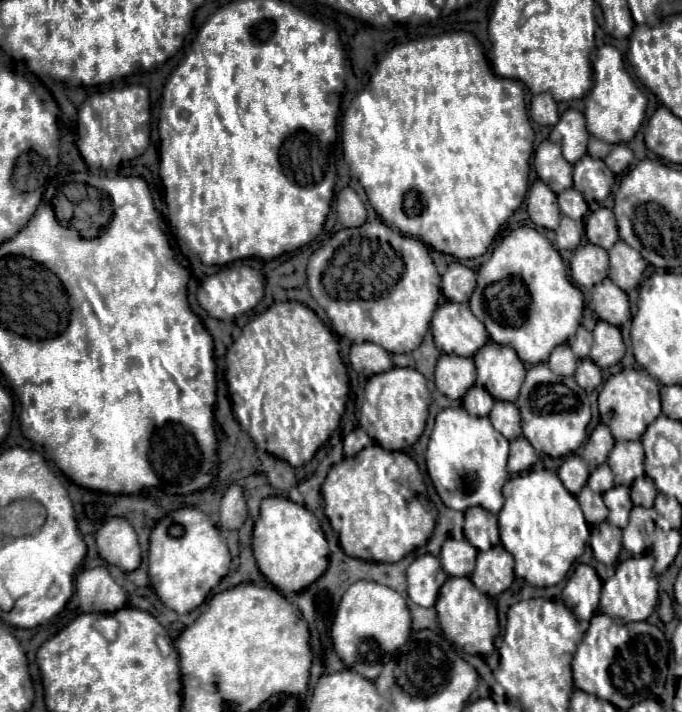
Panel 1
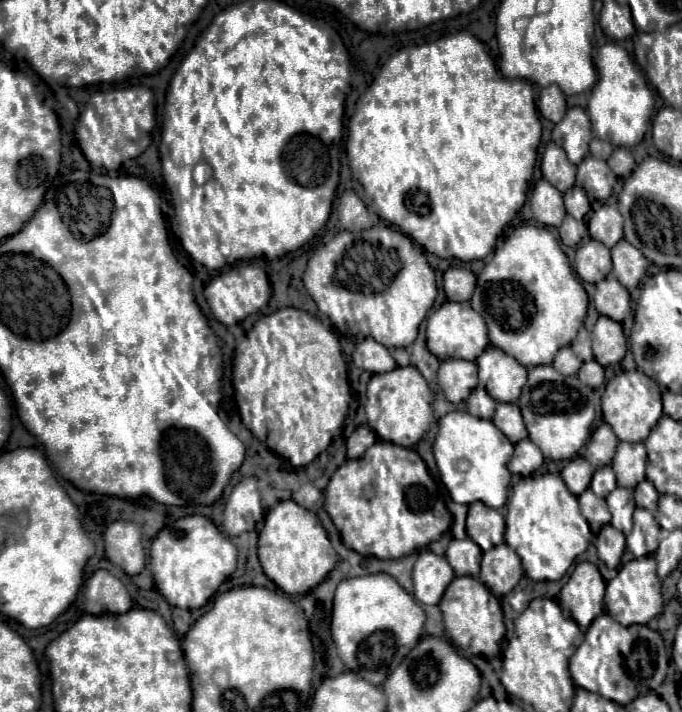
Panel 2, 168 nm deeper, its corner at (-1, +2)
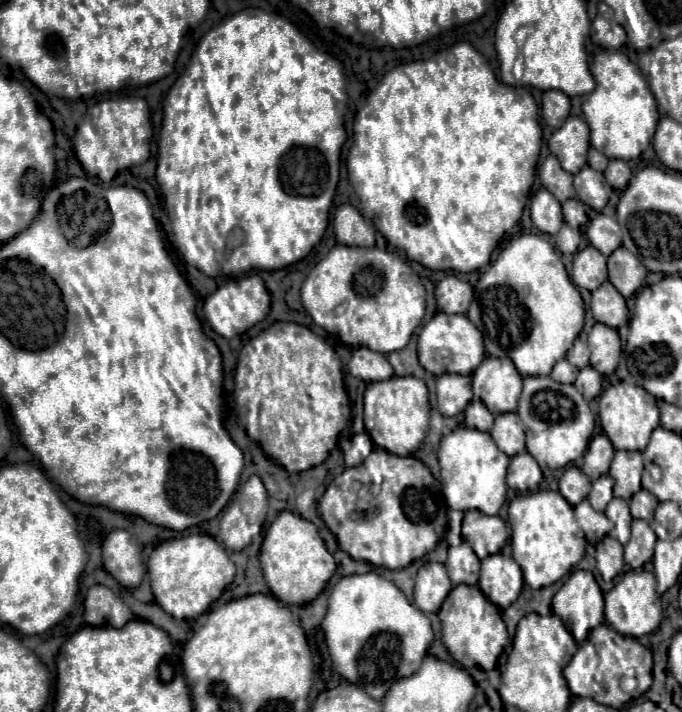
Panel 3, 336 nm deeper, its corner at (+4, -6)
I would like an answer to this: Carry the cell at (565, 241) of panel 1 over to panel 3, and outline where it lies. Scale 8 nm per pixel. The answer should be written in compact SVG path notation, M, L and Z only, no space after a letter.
M564 223L562 229L560 229L558 235L556 235L556 247L558 247L562 253L570 255L570 253L576 253L578 245L580 245L580 231L578 231L578 229L572 229L572 227L568 227L568 225Z

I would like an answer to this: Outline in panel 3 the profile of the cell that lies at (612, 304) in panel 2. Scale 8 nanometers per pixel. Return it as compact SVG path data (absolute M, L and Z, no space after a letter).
M610 281L602 283L594 293L592 293L592 303L590 303L592 315L598 323L604 323L608 327L620 327L628 319L628 309L624 297L612 287Z

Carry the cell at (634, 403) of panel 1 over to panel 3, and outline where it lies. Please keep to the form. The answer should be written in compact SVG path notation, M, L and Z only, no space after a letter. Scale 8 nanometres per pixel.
M626 381L610 385L600 395L598 415L600 415L600 425L608 435L608 439L612 441L614 449L626 449L626 451L644 451L652 431L660 425L656 397L644 391L644 387Z

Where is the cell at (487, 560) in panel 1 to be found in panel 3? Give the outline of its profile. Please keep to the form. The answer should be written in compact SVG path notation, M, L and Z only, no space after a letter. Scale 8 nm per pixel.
M496 553L496 555L488 555L488 559L482 561L478 585L494 605L504 609L516 601L518 589L522 589L524 579L522 575L518 577L518 563L512 557L504 553Z

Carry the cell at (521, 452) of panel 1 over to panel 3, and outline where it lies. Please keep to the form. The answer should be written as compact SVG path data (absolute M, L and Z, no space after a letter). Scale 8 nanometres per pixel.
M524 451L510 459L508 485L512 489L518 489L522 493L532 493L538 489L540 481L542 481L542 471L540 471L536 459L532 459L532 455L528 455Z

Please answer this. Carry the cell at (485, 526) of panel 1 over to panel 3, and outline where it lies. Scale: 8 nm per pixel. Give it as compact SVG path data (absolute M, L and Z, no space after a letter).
M466 511L462 521L462 537L482 559L486 555L498 553L504 547L508 531L506 523L502 523L500 517L490 517L480 511Z

